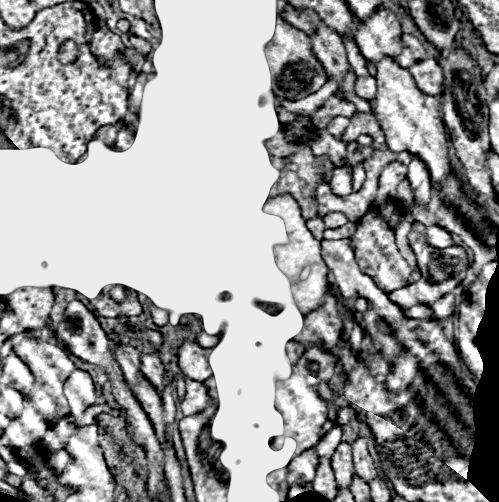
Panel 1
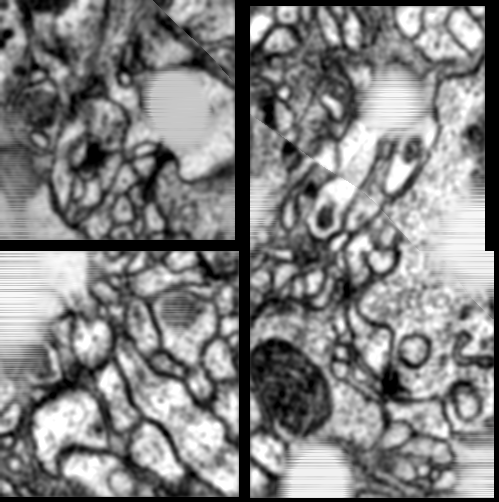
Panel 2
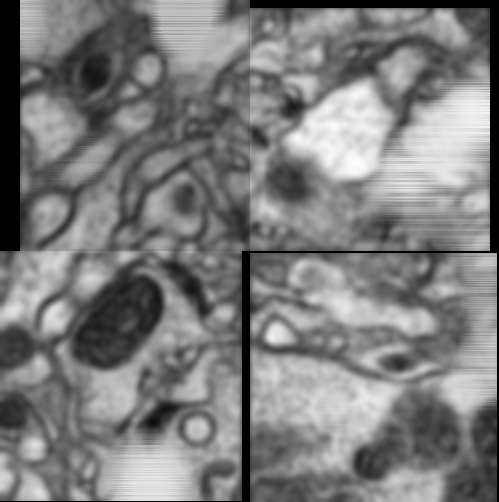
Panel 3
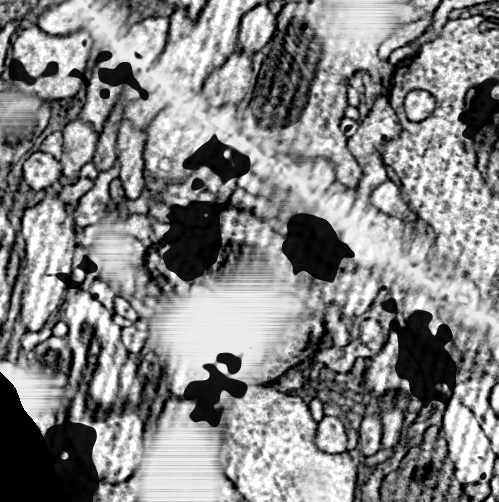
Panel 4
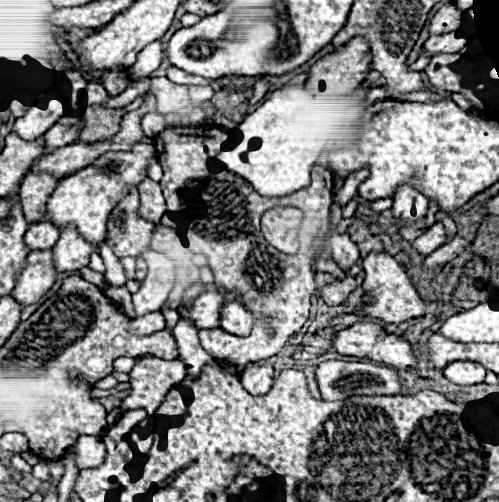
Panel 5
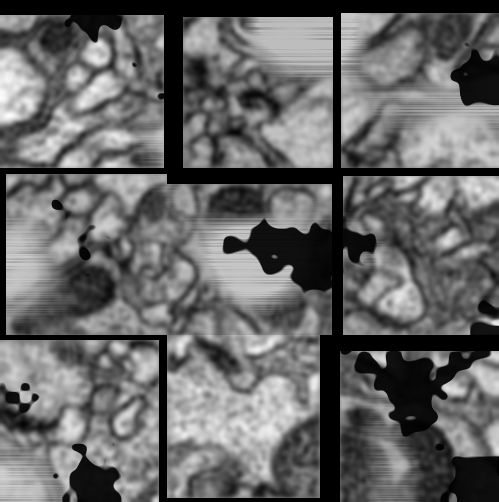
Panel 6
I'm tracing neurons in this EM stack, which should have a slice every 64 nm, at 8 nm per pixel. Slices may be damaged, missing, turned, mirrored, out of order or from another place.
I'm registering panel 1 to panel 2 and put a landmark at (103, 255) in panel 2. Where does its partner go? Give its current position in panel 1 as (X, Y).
(376, 131)

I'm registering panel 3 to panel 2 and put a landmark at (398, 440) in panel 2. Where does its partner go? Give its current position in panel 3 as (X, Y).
(105, 441)

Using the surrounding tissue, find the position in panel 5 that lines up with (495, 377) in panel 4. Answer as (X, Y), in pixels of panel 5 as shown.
(435, 380)

